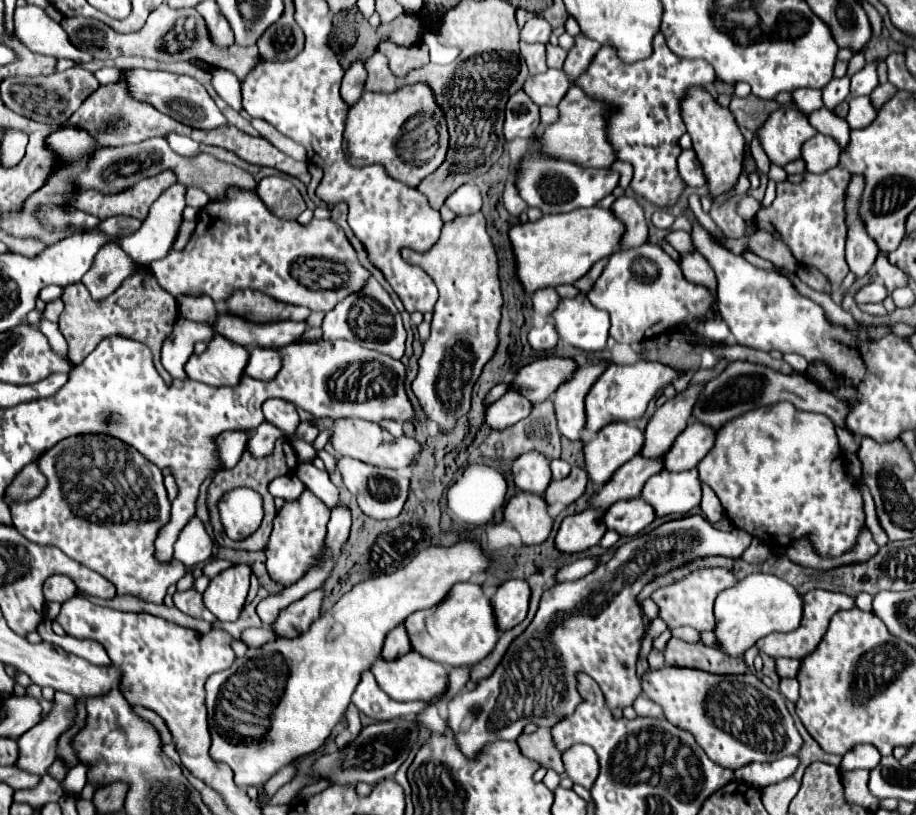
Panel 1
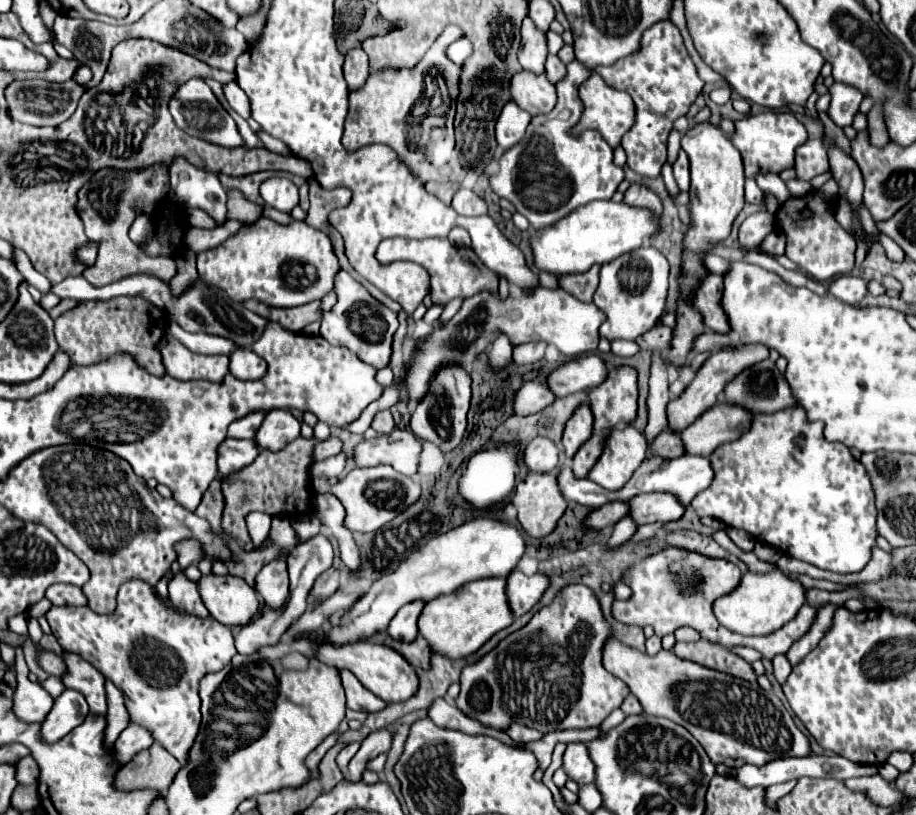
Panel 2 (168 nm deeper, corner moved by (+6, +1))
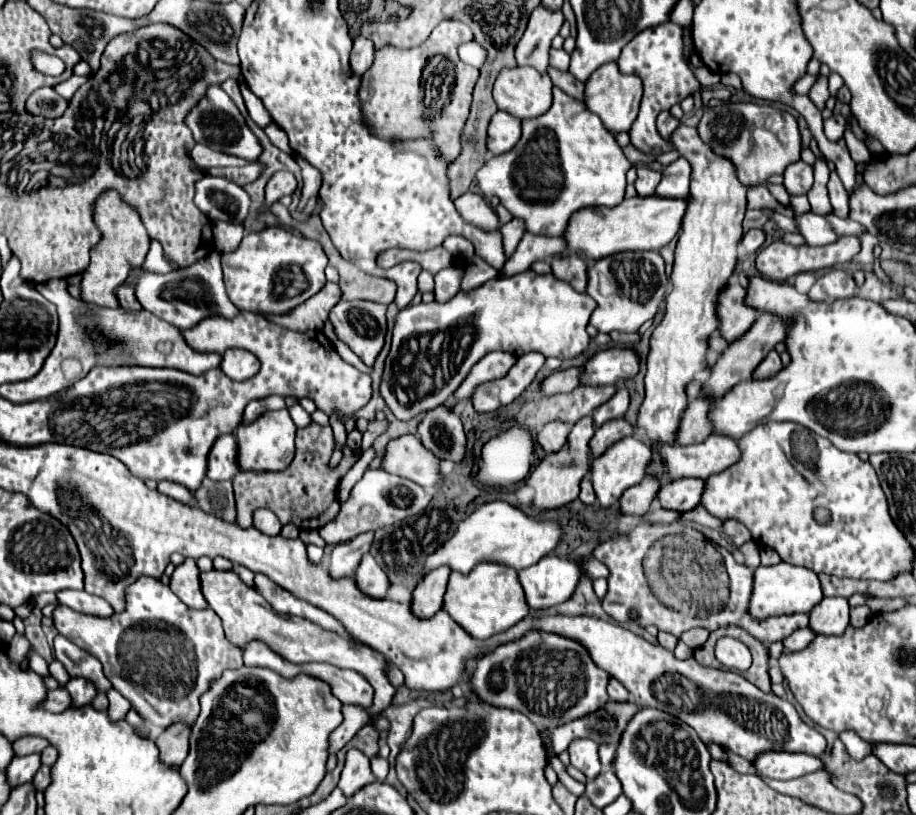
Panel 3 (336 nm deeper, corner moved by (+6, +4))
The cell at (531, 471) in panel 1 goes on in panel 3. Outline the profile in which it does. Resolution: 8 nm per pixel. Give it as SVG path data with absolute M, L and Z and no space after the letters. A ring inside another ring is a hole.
M552 421L552 423L546 423L544 425L544 429L538 433L538 437L536 437L536 441L538 441L538 445L544 449L544 451L558 451L558 449L562 449L562 445L566 443L566 437L568 437L568 433L570 433L570 427L566 425L566 423L562 423L562 421Z

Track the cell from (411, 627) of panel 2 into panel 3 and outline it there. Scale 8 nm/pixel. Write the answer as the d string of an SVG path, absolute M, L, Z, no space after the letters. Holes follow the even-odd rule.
M440 567L440 569L434 569L432 573L428 573L416 585L416 589L412 593L412 603L410 603L410 611L416 617L430 619L442 607L442 595L446 591L448 575L450 575L450 569Z

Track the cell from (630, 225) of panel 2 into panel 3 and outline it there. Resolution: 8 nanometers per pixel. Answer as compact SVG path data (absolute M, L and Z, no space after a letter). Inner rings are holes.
M632 197L616 205L614 209L580 209L566 225L564 241L568 251L586 253L590 261L620 253L620 251L658 251L668 245L680 231L680 223L686 211L684 199L668 197Z

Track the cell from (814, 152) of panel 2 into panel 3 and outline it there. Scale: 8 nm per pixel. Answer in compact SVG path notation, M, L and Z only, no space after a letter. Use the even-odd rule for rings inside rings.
M794 161L786 167L784 171L784 187L788 193L800 195L800 193L808 193L808 189L814 183L814 167L800 161Z

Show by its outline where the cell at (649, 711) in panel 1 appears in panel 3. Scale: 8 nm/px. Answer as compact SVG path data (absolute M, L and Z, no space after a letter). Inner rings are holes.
M612 679L612 681L608 683L608 695L610 695L612 701L618 701L618 703L630 701L630 693L628 693L626 687L622 687L620 681L616 681L616 679Z

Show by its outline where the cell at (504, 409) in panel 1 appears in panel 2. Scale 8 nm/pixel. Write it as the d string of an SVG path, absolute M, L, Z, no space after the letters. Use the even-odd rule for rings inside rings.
M526 382L514 398L514 412L516 414L534 414L544 410L546 406L550 406L554 402L554 394L552 390L542 384L542 382Z

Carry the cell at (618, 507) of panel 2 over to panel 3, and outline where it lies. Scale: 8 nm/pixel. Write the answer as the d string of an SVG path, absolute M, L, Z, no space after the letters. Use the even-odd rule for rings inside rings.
M644 477L642 483L626 489L626 493L620 497L618 507L620 513L624 515L644 515L650 509L650 503L654 499L654 495L658 493L660 483L654 481L654 477Z

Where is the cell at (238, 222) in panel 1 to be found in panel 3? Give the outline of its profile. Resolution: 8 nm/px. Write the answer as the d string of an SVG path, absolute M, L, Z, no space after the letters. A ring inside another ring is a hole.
M264 227L262 231L244 235L236 251L222 255L222 271L230 301L242 311L288 313L296 305L316 295L324 283L328 257L322 245L308 237L294 235L284 227Z

